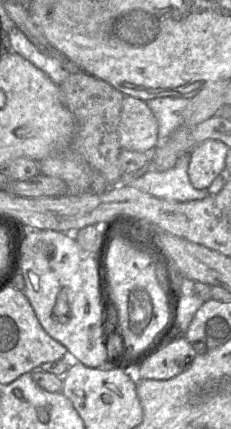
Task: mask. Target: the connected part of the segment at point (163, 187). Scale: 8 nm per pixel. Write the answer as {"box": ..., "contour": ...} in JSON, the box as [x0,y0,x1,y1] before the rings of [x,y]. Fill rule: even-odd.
{"box":[121,153,209,202],"contour":[[[191,153],[183,154],[176,164],[166,170],[149,169],[138,177],[123,176],[121,184],[138,188],[158,198],[186,202],[201,200],[209,195],[207,189],[196,189],[188,175]]]}

